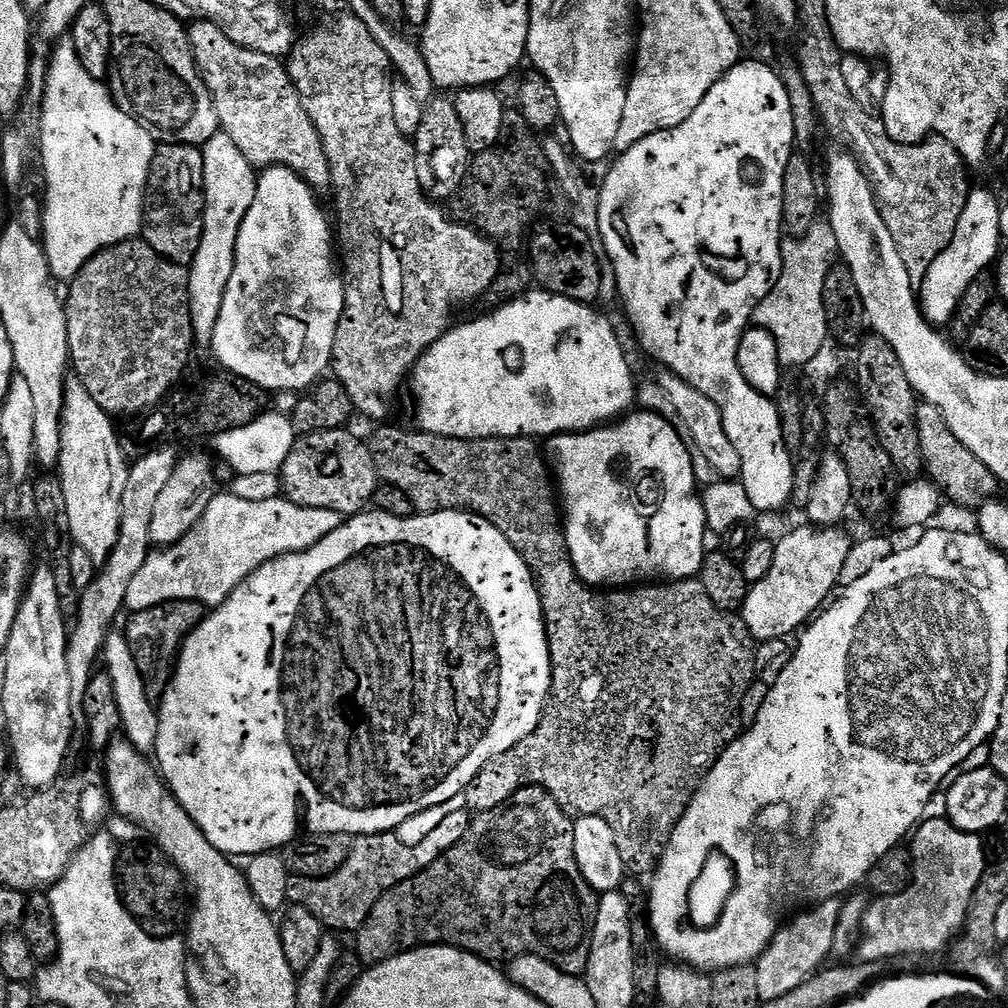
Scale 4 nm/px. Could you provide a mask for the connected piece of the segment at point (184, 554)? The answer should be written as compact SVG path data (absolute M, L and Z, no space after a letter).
M217 494L202 518L177 544L148 553L146 562L126 590L124 608L141 612L168 600L196 600L205 606L226 602L235 588L266 562L317 544L338 530L342 518L334 510L298 506L283 498L248 502L231 494Z

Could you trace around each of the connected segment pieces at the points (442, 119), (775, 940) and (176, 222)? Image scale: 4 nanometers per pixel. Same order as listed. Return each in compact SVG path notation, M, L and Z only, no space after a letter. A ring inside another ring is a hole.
M437 95L424 104L422 122L414 137L418 182L433 202L451 201L464 185L470 167L470 149L462 130L462 118L458 118L455 103L444 96L447 95Z
M839 899L824 900L821 904L796 914L796 917L785 928L784 925L777 927L776 935L764 947L764 952L754 964L761 1001L767 1002L782 998L790 994L790 990L802 986L802 982L806 982L821 971L825 963L823 960L837 945L836 931L840 925L841 907Z
M166 144L157 147L148 185L144 191L144 223L142 225L143 239L162 258L171 260L173 264L191 265L192 259L200 245L204 233L204 154L195 144Z

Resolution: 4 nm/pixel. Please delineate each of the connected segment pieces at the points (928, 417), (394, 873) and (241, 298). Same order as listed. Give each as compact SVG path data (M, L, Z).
M925 404L916 405L916 429L918 430L918 450L922 450L922 462L927 479L931 480L945 497L948 496L956 504L964 508L979 509L986 500L993 499L997 495L998 481L996 475L986 467L958 438L954 438L954 430L946 426L944 409Z
M467 811L446 814L446 819L417 844L402 842L392 832L376 832L372 836L355 837L346 862L342 862L342 866L334 870L334 874L317 880L289 875L286 882L288 904L297 904L310 910L310 914L317 916L325 929L333 933L355 933L356 929L366 922L370 910L374 910L378 898L382 898L385 892L406 882L411 876L426 870L426 866L446 854L446 850L450 850L466 834L469 823L470 816Z
M273 166L259 173L254 202L240 223L234 272L214 326L210 351L224 367L221 369L272 394L300 394L311 389L332 363L334 334L344 309L344 278L338 271L337 257L332 257L333 229L328 229L328 220L316 200L312 187L289 168Z

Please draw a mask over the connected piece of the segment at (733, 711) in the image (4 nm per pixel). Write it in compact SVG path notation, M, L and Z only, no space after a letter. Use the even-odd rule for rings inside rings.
M380 426L376 433L373 434L372 440L367 441L368 449L372 452L374 458L374 466L376 472L380 475L381 481L390 486L398 486L398 490L402 490L402 494L406 494L406 498L410 498L413 509L417 513L427 514L429 512L443 512L451 510L454 512L470 512L473 516L480 516L484 520L491 522L508 541L514 546L514 550L518 550L518 554L526 562L526 566L532 571L532 579L536 581L536 589L540 595L540 605L542 606L542 614L544 615L544 629L548 632L548 649L550 650L550 662L552 663L552 690L548 698L548 703L544 705L544 712L540 715L540 721L536 729L530 733L526 738L522 738L522 742L518 742L510 750L506 750L506 754L498 754L498 758L494 758L490 762L486 762L486 766L482 766L480 773L474 777L470 782L470 786L463 791L463 795L468 803L468 808L473 813L479 814L482 812L489 812L494 810L502 802L506 802L518 790L523 788L538 787L545 788L551 796L558 801L564 809L569 813L579 814L580 816L601 816L603 820L610 826L610 830L614 830L614 842L618 842L618 854L622 854L622 862L625 869L629 873L632 872L648 872L647 874L655 873L656 865L660 863L660 859L664 856L666 846L670 842L672 832L678 826L678 822L683 818L685 810L688 808L688 803L692 801L693 796L696 795L696 789L701 783L702 777L705 775L707 769L711 768L716 763L716 759L728 749L728 745L735 742L736 737L741 735L742 723L740 715L740 705L743 702L743 696L746 694L748 688L753 687L755 672L755 654L757 645L754 643L752 636L748 633L748 628L744 625L743 619L739 615L732 612L724 612L718 606L714 606L714 602L710 602L710 594L706 594L706 590L702 586L699 578L691 580L673 580L671 582L652 582L647 586L632 586L627 590L597 590L595 587L589 586L580 579L580 575L576 573L576 568L572 564L572 559L568 553L568 544L564 541L564 525L562 523L562 512L558 507L558 492L554 487L553 477L550 475L550 468L544 465L545 453L539 452L536 449L537 441L532 438L525 438L522 436L491 436L488 440L455 440L454 438L446 438L445 436L435 436L429 432L421 432L413 430L413 432L403 432L400 428L384 428L388 426Z

